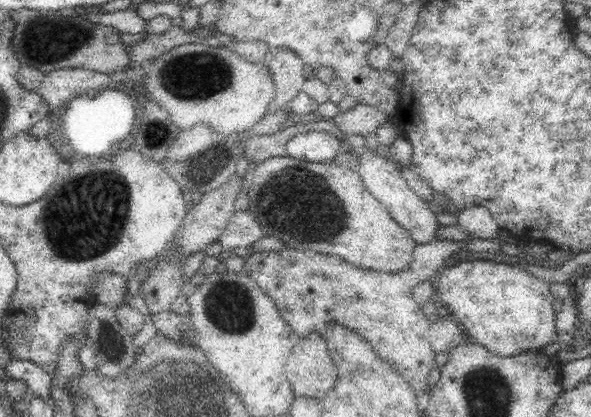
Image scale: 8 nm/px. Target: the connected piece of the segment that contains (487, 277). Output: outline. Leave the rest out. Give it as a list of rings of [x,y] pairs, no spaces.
[[[483,260],[464,261],[451,268],[446,268],[443,273],[439,274],[439,283],[436,288],[447,311],[453,313],[461,326],[462,335],[483,345],[492,355],[512,357],[530,349],[540,349],[557,341],[556,314],[552,308],[554,297],[548,284],[516,265]]]

